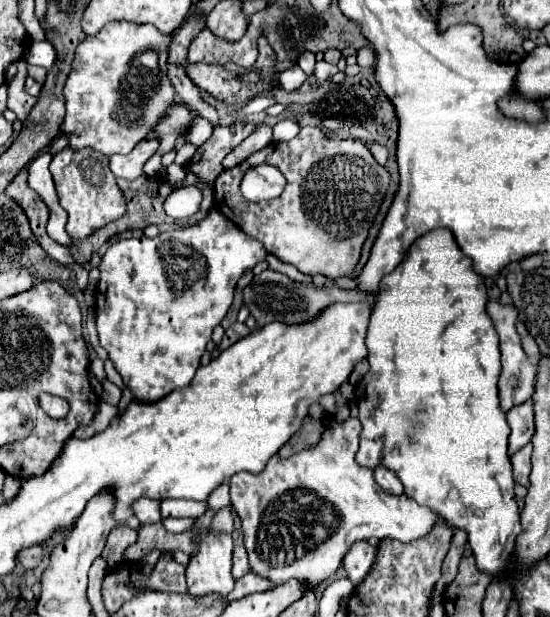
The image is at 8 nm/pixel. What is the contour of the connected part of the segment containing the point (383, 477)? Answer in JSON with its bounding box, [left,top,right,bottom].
[373,465,403,495]

